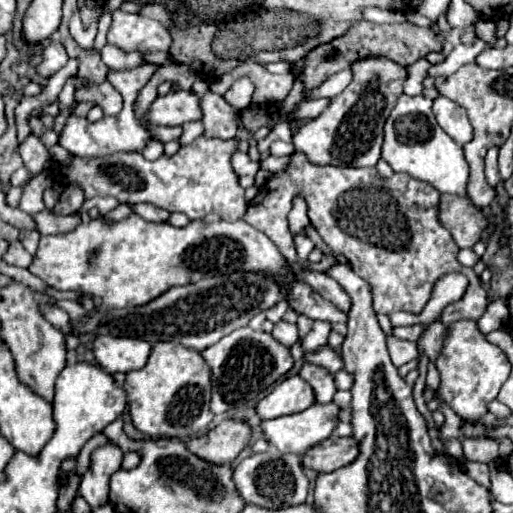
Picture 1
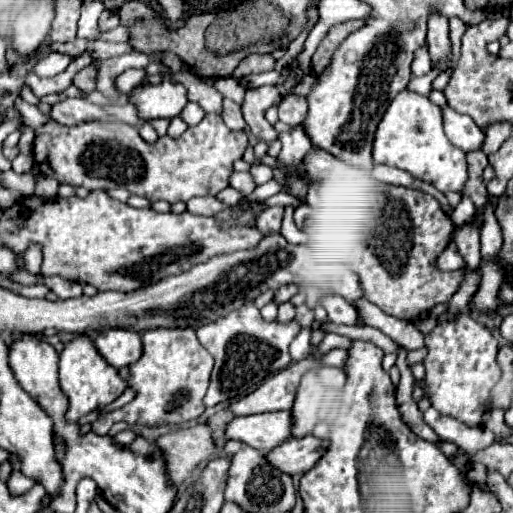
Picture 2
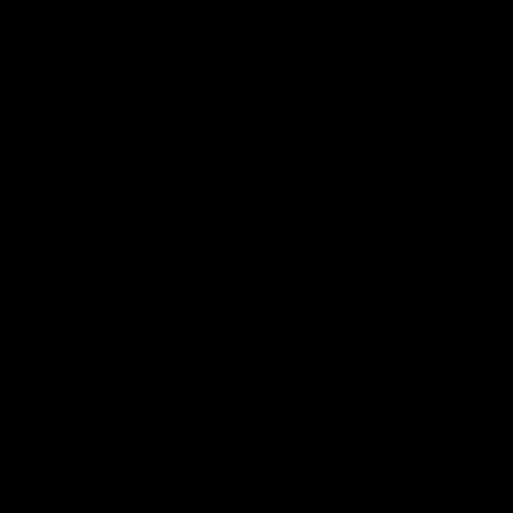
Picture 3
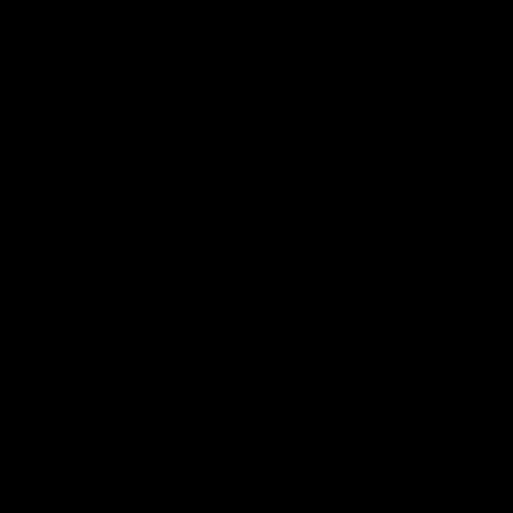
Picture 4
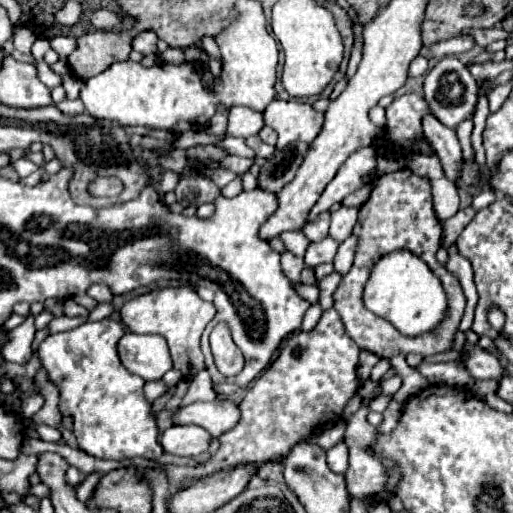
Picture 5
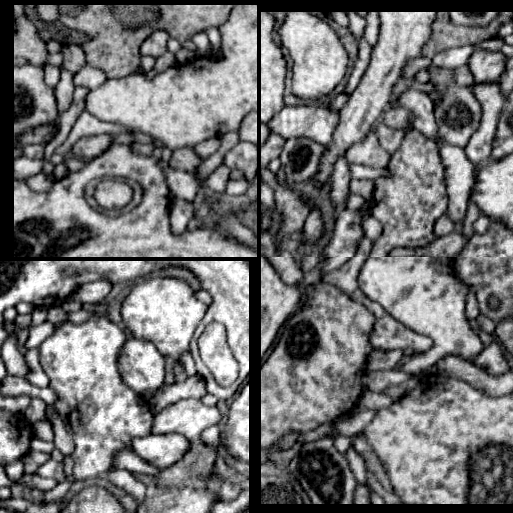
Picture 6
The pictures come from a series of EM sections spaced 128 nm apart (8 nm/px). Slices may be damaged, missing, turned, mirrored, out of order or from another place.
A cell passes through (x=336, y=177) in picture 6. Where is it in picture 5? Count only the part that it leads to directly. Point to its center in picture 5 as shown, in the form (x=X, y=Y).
(x=350, y=179)

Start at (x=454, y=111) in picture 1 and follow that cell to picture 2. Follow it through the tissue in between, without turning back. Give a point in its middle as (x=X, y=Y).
(x=462, y=132)

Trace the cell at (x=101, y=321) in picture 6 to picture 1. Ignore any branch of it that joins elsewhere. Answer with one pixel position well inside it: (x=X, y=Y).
(x=86, y=398)

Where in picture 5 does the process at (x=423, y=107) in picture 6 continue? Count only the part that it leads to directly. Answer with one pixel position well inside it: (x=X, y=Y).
(x=446, y=143)

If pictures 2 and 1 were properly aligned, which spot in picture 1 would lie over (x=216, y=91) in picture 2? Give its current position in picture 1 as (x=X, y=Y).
(x=216, y=98)

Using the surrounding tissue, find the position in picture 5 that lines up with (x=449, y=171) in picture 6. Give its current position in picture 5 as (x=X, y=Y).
(x=445, y=159)

